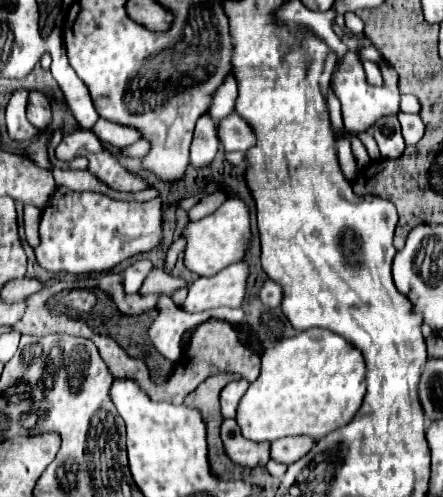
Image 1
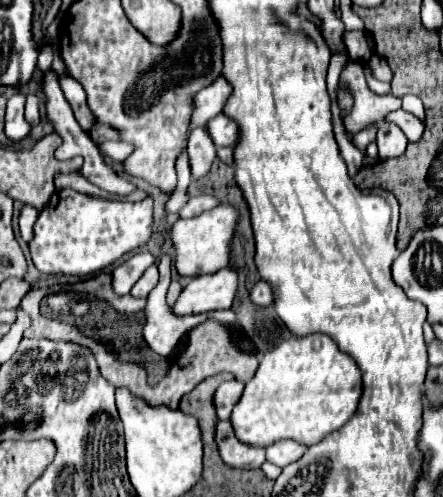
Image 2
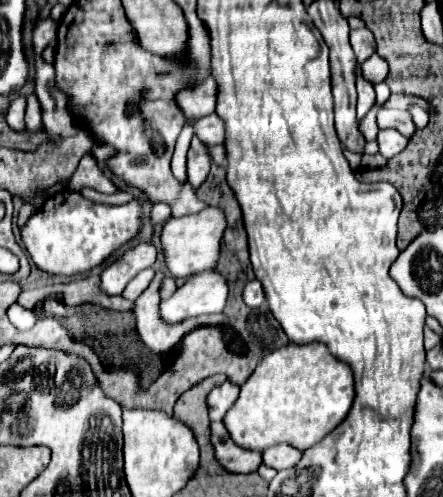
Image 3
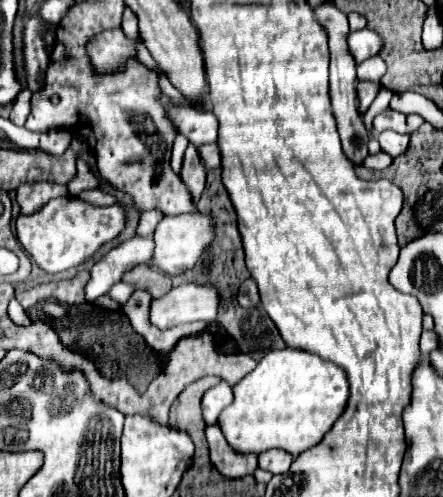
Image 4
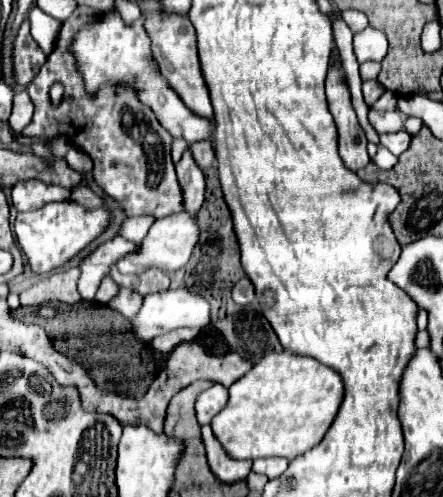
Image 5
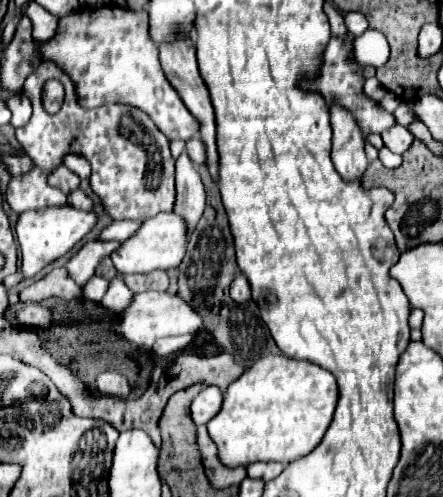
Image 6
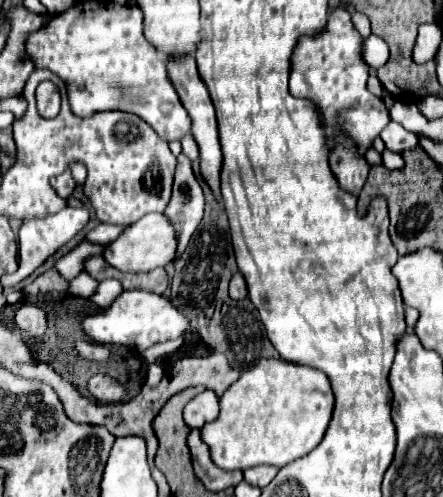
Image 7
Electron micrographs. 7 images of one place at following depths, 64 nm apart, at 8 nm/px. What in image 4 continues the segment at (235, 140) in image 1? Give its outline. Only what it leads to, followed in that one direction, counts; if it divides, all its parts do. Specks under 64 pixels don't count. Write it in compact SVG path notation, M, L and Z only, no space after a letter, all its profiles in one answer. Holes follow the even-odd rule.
M162 92L158 98L160 98L158 102L166 110L166 118L174 124L178 134L182 134L190 140L190 144L200 146L200 144L216 142L218 120L212 112L202 112L196 108L186 108L182 104L174 104L172 98Z

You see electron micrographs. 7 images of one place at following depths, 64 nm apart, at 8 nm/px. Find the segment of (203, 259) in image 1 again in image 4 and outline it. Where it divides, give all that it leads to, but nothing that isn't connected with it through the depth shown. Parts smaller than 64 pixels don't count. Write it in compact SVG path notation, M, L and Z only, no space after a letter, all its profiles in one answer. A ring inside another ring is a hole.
M200 212L164 216L154 232L154 256L150 258L148 266L156 266L170 276L178 276L196 264L196 260L210 246L210 242L212 242L212 218L206 218Z

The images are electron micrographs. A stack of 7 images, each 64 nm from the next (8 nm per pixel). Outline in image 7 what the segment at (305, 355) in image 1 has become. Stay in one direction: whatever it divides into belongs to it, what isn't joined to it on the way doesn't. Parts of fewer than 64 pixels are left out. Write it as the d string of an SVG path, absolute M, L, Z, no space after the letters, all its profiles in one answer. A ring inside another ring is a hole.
M262 358L254 368L242 372L242 376L220 396L220 416L202 426L202 442L210 448L212 462L222 470L246 470L258 464L282 468L288 462L306 456L320 444L328 428L332 408L332 388L322 372L308 366L296 366L280 358Z

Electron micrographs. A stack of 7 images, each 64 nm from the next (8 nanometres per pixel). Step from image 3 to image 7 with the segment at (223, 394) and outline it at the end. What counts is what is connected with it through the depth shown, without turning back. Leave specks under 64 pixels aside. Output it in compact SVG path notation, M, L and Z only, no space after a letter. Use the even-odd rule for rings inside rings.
M204 390L184 406L184 422L188 428L202 428L206 422L218 416L218 396L212 390Z

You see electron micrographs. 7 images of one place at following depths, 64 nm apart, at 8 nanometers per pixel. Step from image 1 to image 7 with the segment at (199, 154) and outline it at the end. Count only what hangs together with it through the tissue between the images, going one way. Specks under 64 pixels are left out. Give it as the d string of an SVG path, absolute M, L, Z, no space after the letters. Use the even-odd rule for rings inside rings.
M180 154L176 164L172 198L164 210L166 218L172 222L176 232L176 242L178 242L176 258L186 250L190 236L194 234L196 226L202 220L202 212L204 212L204 194L200 182L192 172L190 160L184 154Z

